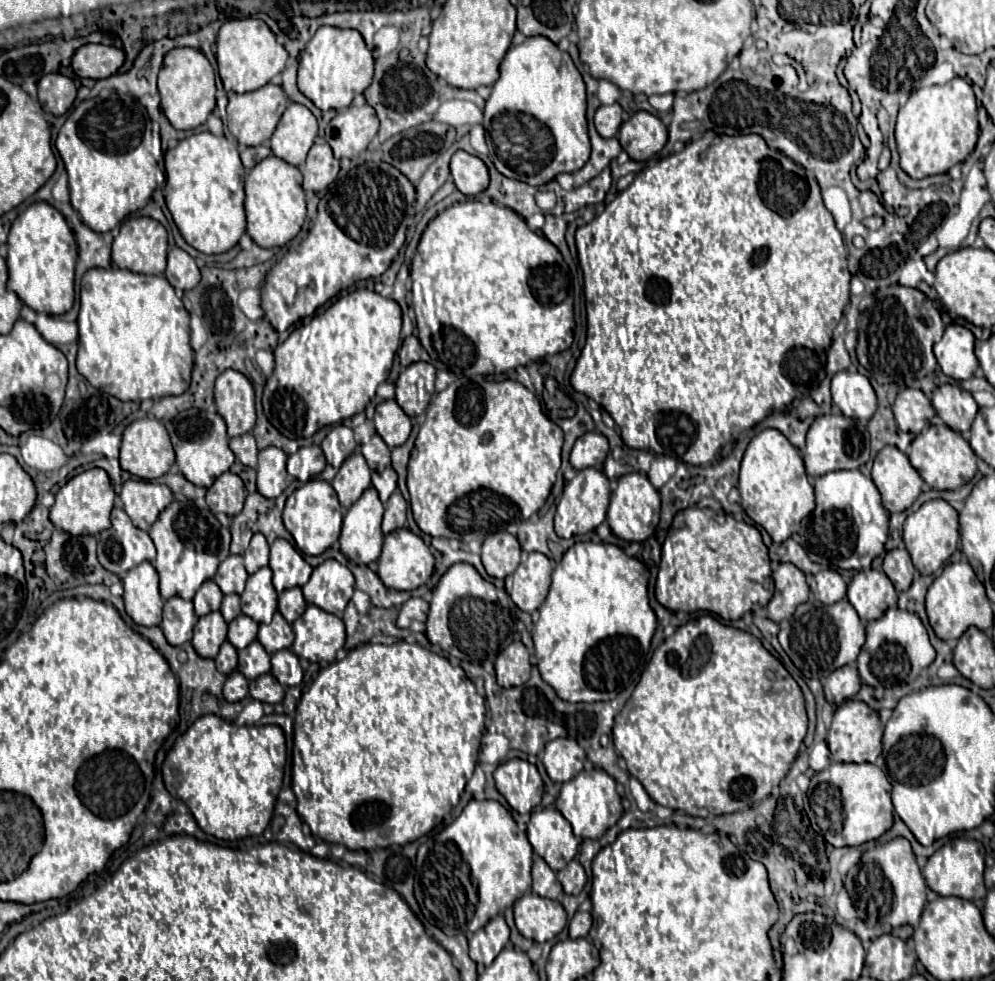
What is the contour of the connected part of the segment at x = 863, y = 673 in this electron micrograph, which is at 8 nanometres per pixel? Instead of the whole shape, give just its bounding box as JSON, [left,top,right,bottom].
[858,608,936,688]

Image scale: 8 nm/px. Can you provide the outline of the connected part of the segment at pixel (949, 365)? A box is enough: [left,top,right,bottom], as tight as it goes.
[934,324,978,380]

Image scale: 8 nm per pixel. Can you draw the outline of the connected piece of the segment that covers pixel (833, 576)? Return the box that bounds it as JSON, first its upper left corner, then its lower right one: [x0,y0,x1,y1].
[808,570,846,604]

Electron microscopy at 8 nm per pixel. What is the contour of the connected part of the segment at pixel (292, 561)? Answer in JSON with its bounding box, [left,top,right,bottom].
[270,538,312,592]

